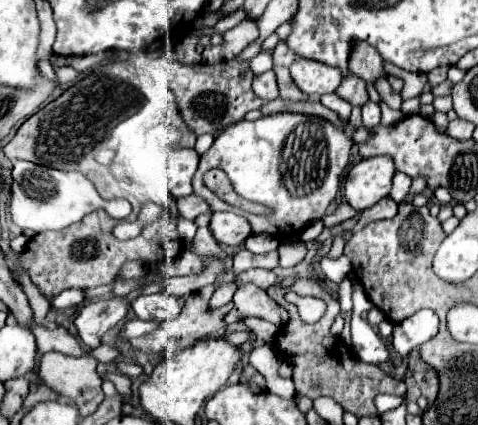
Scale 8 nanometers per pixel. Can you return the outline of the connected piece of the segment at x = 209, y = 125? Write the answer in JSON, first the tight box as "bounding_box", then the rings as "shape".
{"bounding_box":[171,62,263,136],"shape":[[[219,62],[219,64],[191,64],[179,68],[175,80],[171,82],[171,88],[177,98],[179,112],[185,120],[185,124],[197,134],[213,134],[217,136],[223,132],[229,124],[239,122],[249,110],[257,110],[263,106],[261,98],[255,98],[251,90],[253,74],[249,70],[247,62]]]}

